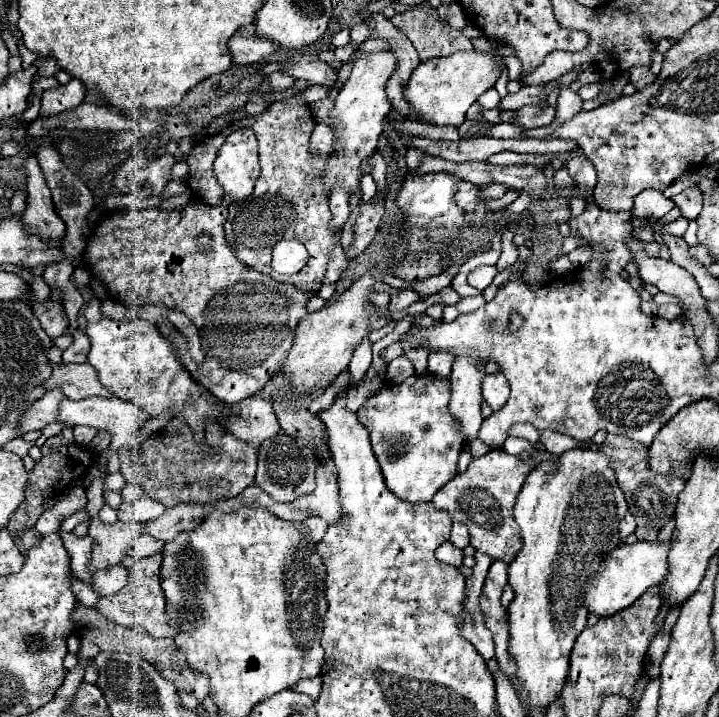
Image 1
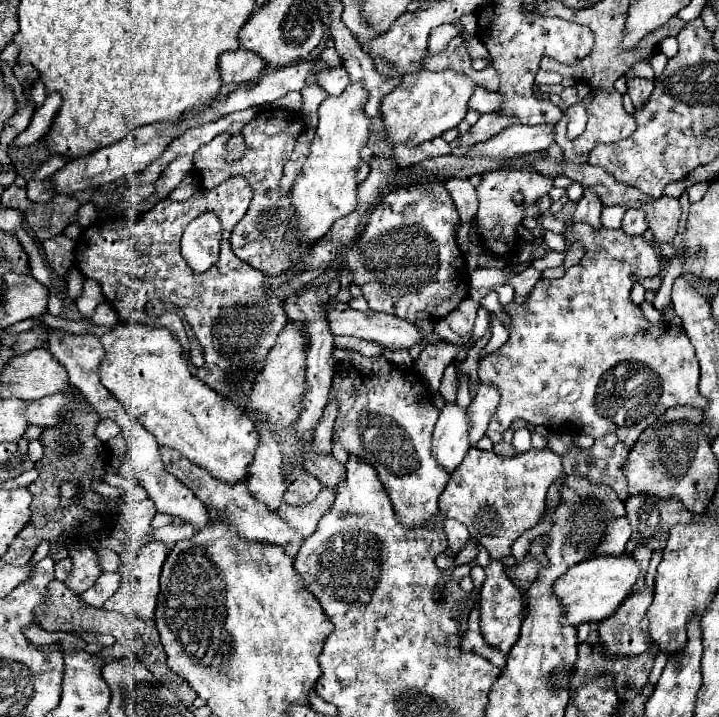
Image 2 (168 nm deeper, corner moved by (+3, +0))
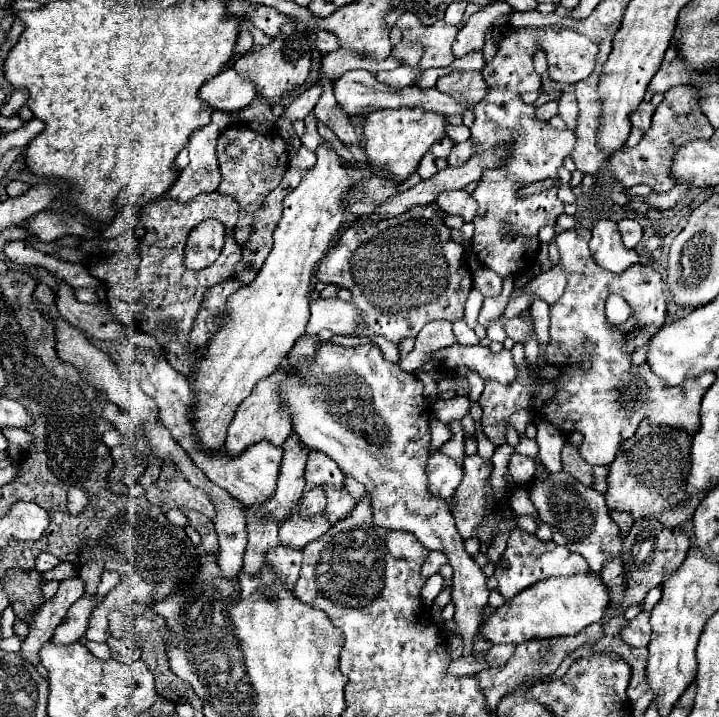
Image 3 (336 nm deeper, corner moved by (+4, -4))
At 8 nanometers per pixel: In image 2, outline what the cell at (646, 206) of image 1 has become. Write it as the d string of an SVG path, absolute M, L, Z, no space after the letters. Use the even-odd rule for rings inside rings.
M627 209L621 229L627 235L643 235L649 229L647 221L645 221L645 213L641 209Z

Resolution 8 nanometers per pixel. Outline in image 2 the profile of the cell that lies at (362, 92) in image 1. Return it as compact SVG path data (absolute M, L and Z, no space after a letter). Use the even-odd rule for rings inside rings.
M351 83L345 93L327 97L319 105L319 127L311 143L311 153L291 189L291 205L295 209L291 231L297 233L303 243L319 241L339 217L351 213L357 205L355 169L361 161L359 151L367 145L369 137L369 117L363 111L367 99L369 93L363 83Z

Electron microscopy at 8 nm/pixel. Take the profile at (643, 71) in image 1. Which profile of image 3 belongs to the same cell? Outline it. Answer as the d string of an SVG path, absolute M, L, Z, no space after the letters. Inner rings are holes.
M642 101L638 107L636 107L636 111L630 115L632 119L632 125L634 127L638 127L638 129L642 129L642 131L646 131L648 127L650 127L650 119L652 119L652 113L654 113L654 107L652 107L652 103L648 103L648 101Z

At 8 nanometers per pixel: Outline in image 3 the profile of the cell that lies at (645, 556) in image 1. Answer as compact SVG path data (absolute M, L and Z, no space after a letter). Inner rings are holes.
M596 573L550 577L528 587L524 593L518 593L512 601L506 601L502 607L498 607L482 631L492 643L520 643L526 639L578 635L584 627L602 621L608 607L608 595L608 585Z

